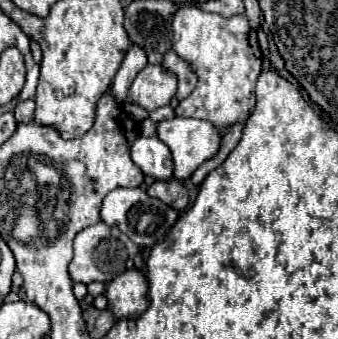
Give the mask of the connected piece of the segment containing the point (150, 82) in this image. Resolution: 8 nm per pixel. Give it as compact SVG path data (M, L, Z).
M147 65L135 77L129 89L129 101L141 105L147 111L153 111L157 107L169 105L169 101L175 97L175 91L177 91L175 75L167 73L159 65Z

